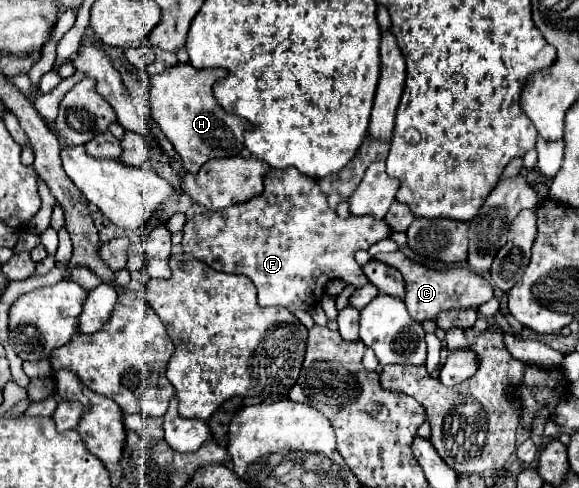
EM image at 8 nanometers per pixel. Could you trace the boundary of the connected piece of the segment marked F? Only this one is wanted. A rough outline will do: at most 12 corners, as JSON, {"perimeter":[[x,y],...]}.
{"perimeter":[[268,172],[264,192],[192,204],[182,248],[248,276],[260,306],[308,310],[384,218],[330,210],[316,180]]}

